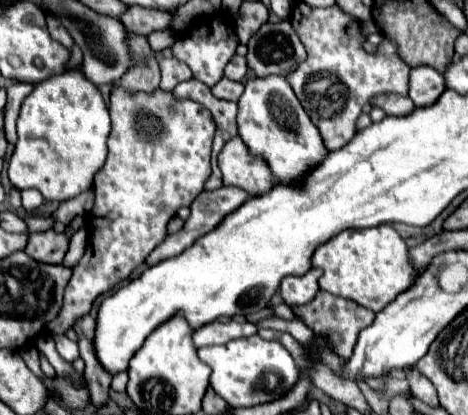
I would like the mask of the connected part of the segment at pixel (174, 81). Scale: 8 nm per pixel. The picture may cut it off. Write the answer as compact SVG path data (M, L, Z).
M161 58L159 60L159 70L161 70L159 88L165 90L165 92L171 92L179 82L185 82L185 80L193 78L189 66L185 66L183 62L177 62L175 58Z

